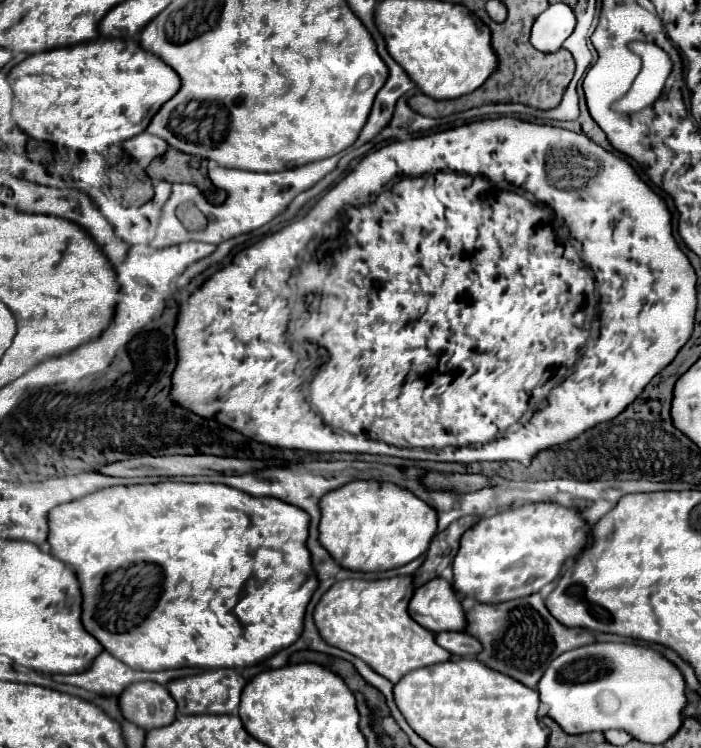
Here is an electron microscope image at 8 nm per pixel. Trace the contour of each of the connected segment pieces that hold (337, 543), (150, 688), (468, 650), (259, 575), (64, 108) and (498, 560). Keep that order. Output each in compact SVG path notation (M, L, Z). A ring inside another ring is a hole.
M353 480L325 494L319 506L321 506L319 540L329 550L329 554L343 568L349 568L349 570L379 572L379 570L391 570L391 568L405 566L429 550L429 542L433 540L433 534L437 532L437 512L429 508L429 504L425 504L421 498L417 498L411 490L397 486L393 482Z
M135 682L119 696L121 712L137 726L151 730L175 720L177 706L169 690L157 682Z
M439 632L437 644L459 656L477 656L481 652L481 642L467 632Z
M161 482L161 484L135 484L135 486L111 486L97 490L79 500L61 504L49 512L49 544L53 556L67 562L81 582L83 592L83 626L93 634L105 650L117 660L125 662L133 670L169 670L169 668L247 668L259 664L279 650L291 646L303 632L303 620L311 596L319 588L317 572L313 570L309 550L305 550L305 534L309 534L309 514L277 502L277 498L253 498L241 490L233 490L225 484L185 484L185 482Z
M97 38L67 48L31 54L9 72L9 82L15 92L11 112L15 124L31 138L61 144L79 152L101 152L111 144L121 144L145 132L153 114L157 114L157 110L181 88L181 78L171 66L159 56L143 50L137 40L129 38Z
M531 502L523 506L509 506L507 510L497 512L491 518L481 518L475 526L471 526L463 534L461 548L453 562L453 574L455 574L453 586L457 592L473 596L479 602L487 604L523 598L539 592L545 584L557 580L561 576L563 564L569 558L579 556L585 544L589 544L589 524L585 522L579 510L555 502Z

